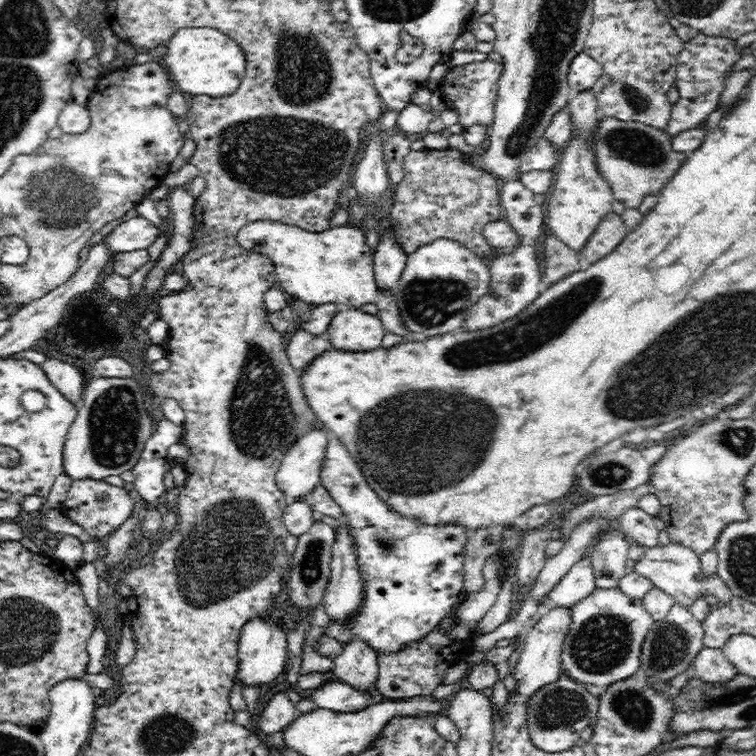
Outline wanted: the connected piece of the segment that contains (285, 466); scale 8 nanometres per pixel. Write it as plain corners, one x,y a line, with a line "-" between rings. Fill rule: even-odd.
319,425
299,436
296,444
292,444
292,448
284,455
276,481
278,489
288,496
290,502
307,500
308,494
320,485
330,437
330,432

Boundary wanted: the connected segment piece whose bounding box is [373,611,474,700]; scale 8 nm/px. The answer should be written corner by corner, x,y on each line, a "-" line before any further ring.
458,611
450,618
444,618
442,622
426,636
420,640
406,645
403,649
395,653
378,653
378,676
373,686
379,694
389,697
391,700
405,699
418,695
430,695
436,690
442,680
446,670
460,662
469,661
468,653
473,652
474,637
458,639
458,637
448,637
446,630
452,630
458,619

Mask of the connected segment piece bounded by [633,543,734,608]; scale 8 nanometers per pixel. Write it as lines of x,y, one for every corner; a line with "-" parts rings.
670,543
663,549
648,550
644,558
634,565
633,571
651,580
654,587
669,594
675,600
675,604
680,607
689,608
702,595
717,596
723,605
726,605
734,597
731,590
717,574
703,576
699,556
680,544

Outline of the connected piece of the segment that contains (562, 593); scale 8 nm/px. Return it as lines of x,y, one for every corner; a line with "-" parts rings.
586,555
573,564
568,574
552,588
544,608
572,608
594,589
594,571
590,563
590,556

